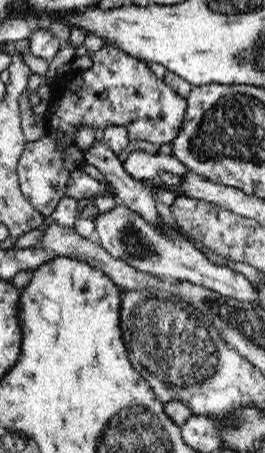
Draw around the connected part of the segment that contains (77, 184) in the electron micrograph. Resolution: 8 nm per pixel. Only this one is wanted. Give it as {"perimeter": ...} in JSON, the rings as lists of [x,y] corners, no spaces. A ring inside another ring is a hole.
{"perimeter":[[[80,168],[68,173],[66,192],[67,197],[75,198],[79,202],[92,201],[94,197],[102,197],[102,195],[116,198],[115,189],[109,181],[100,183]]]}

